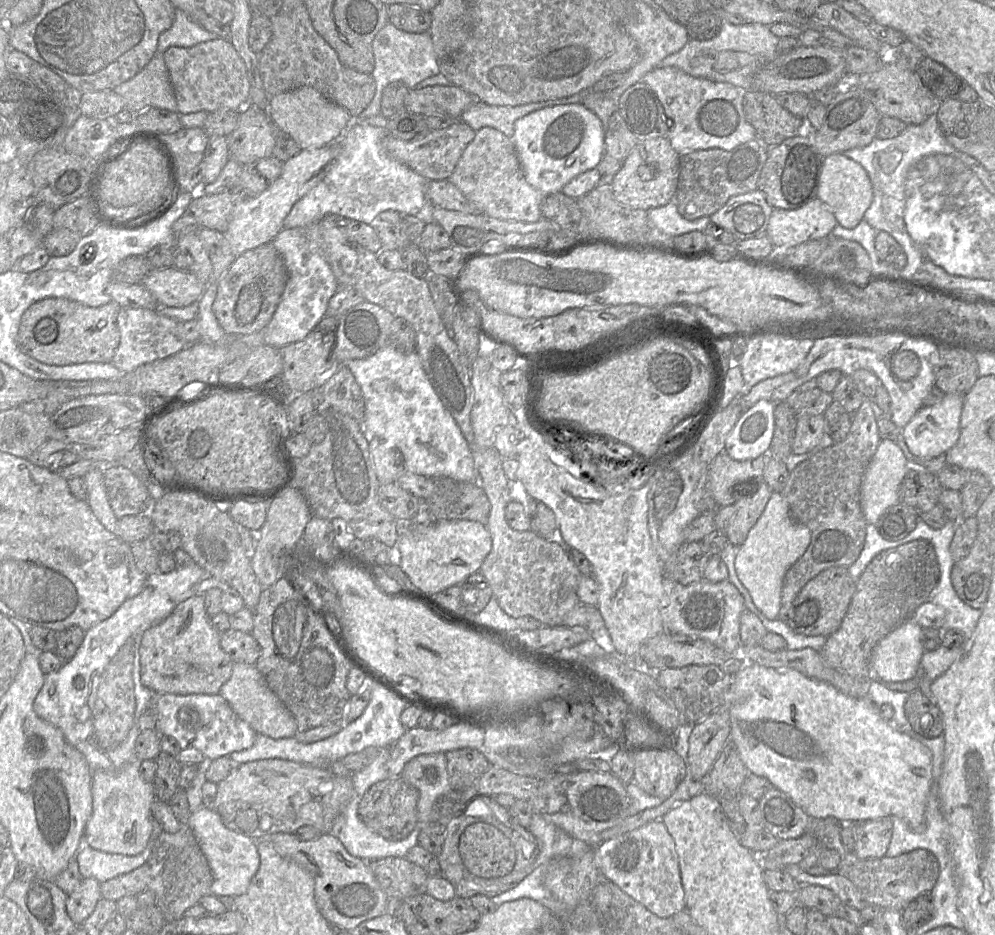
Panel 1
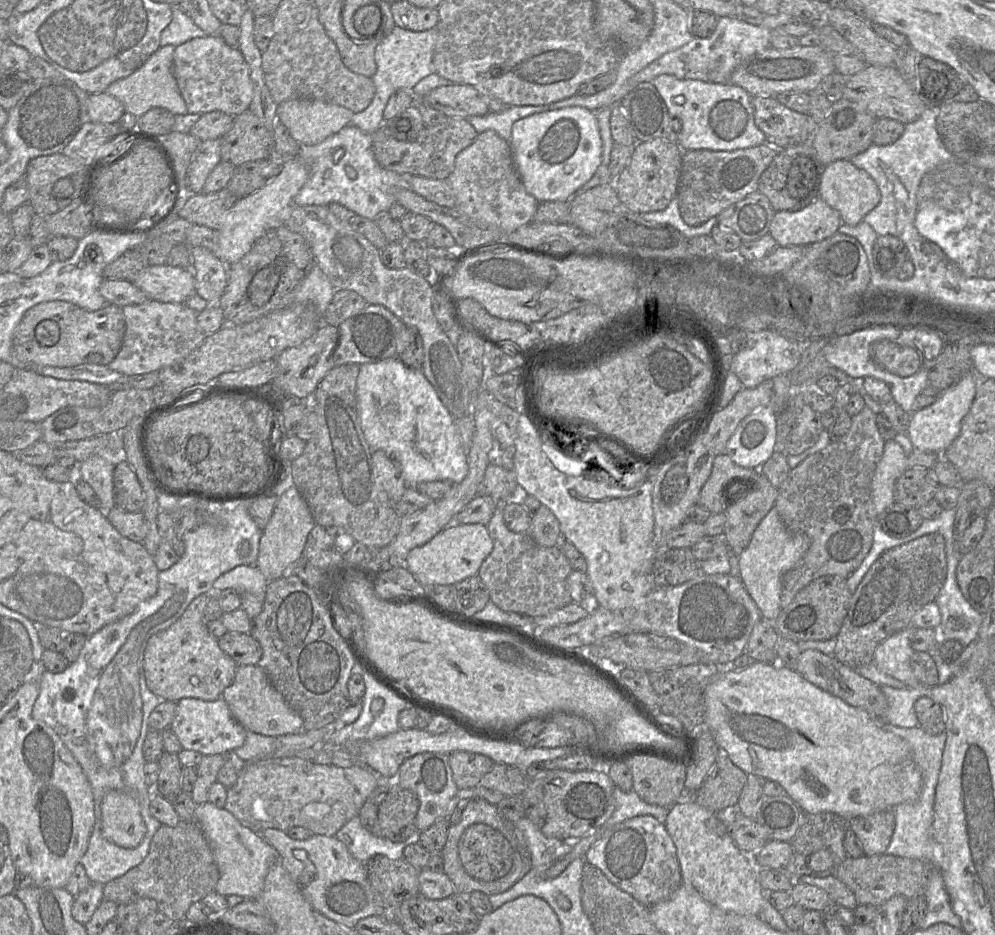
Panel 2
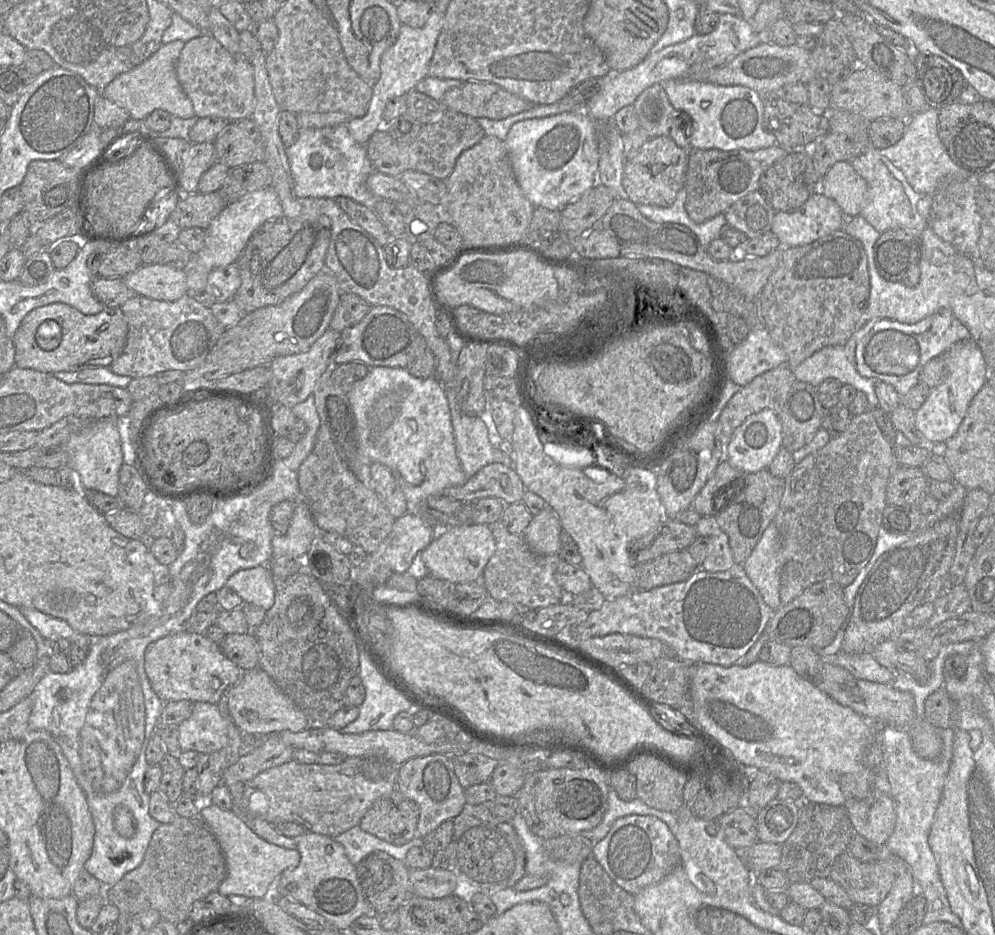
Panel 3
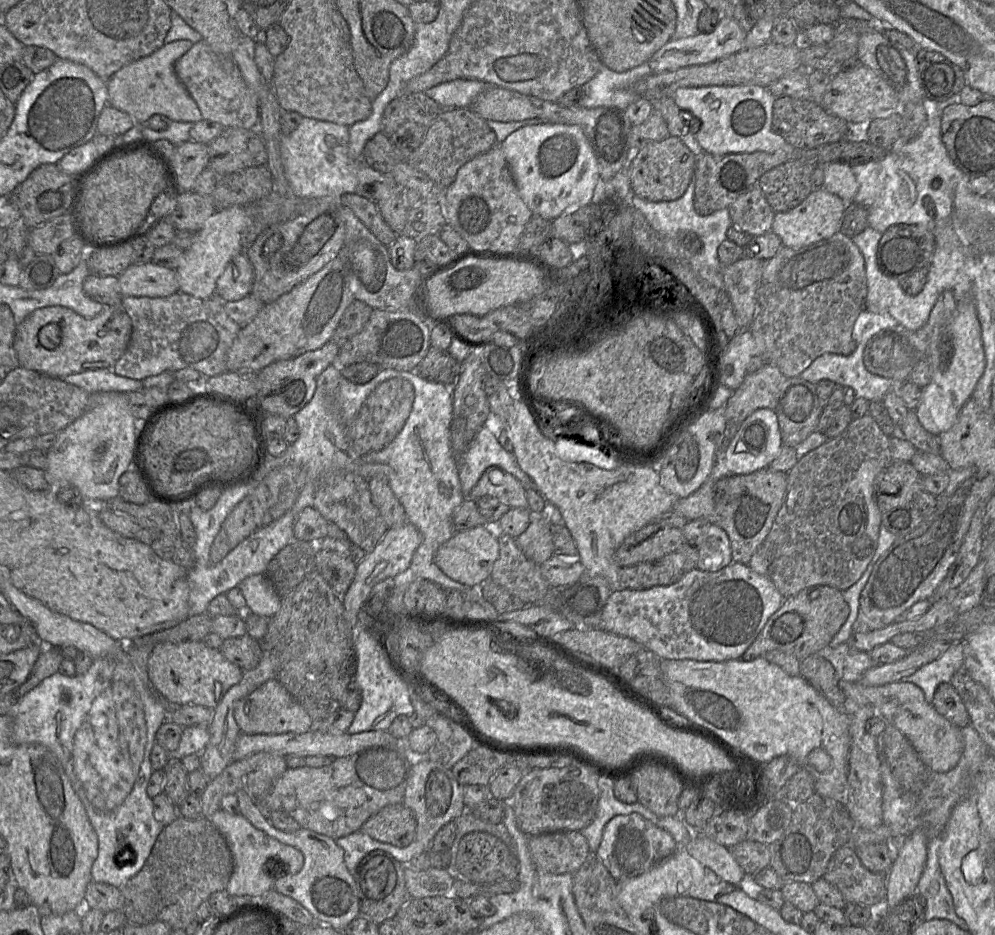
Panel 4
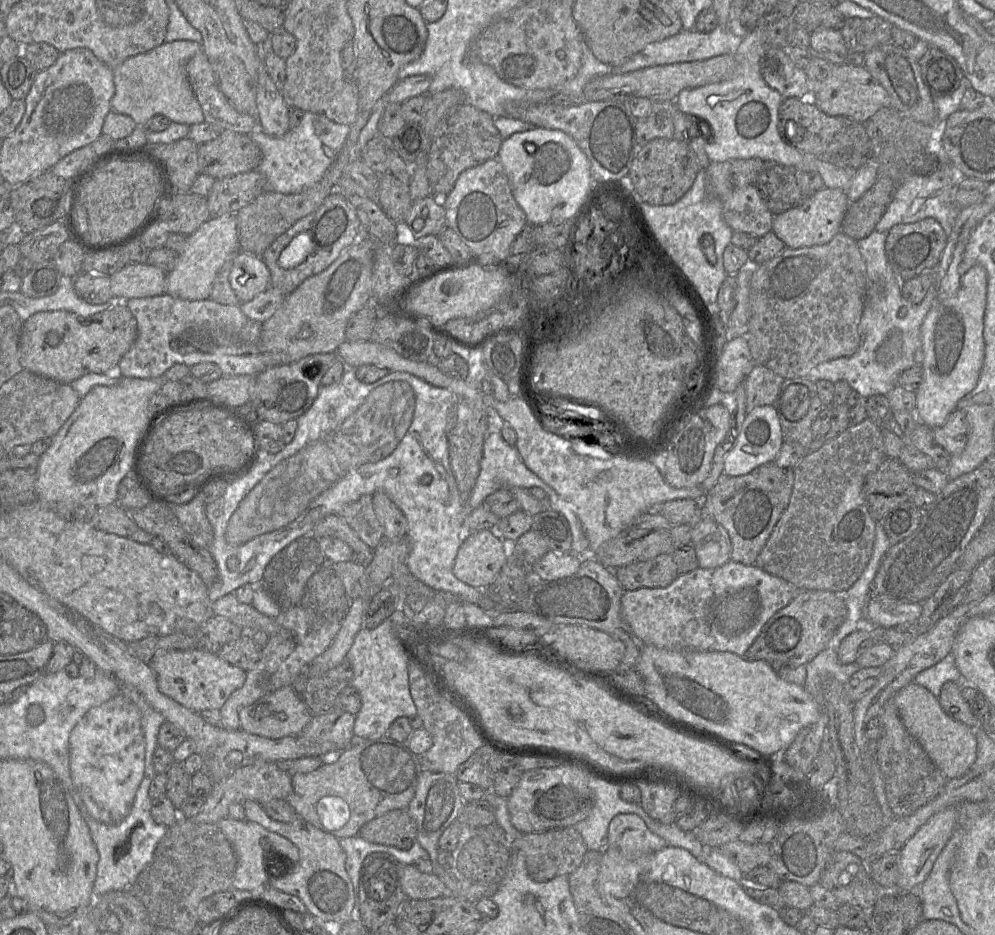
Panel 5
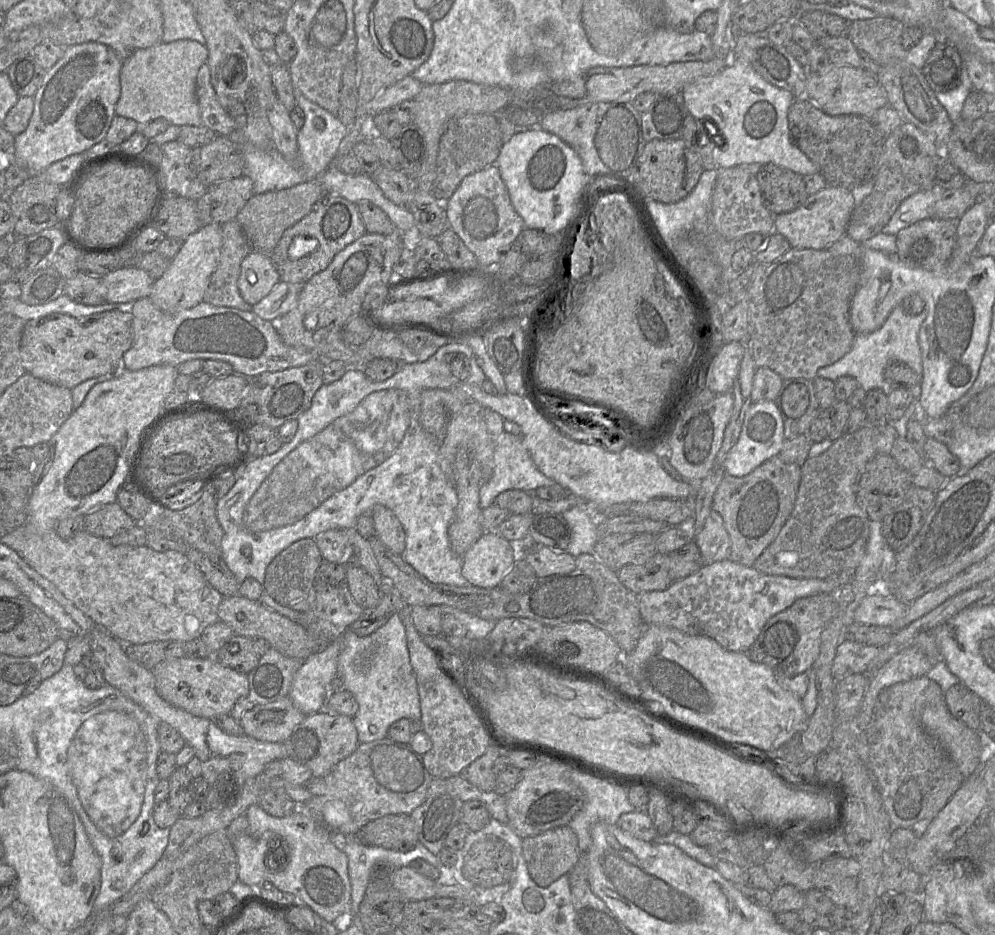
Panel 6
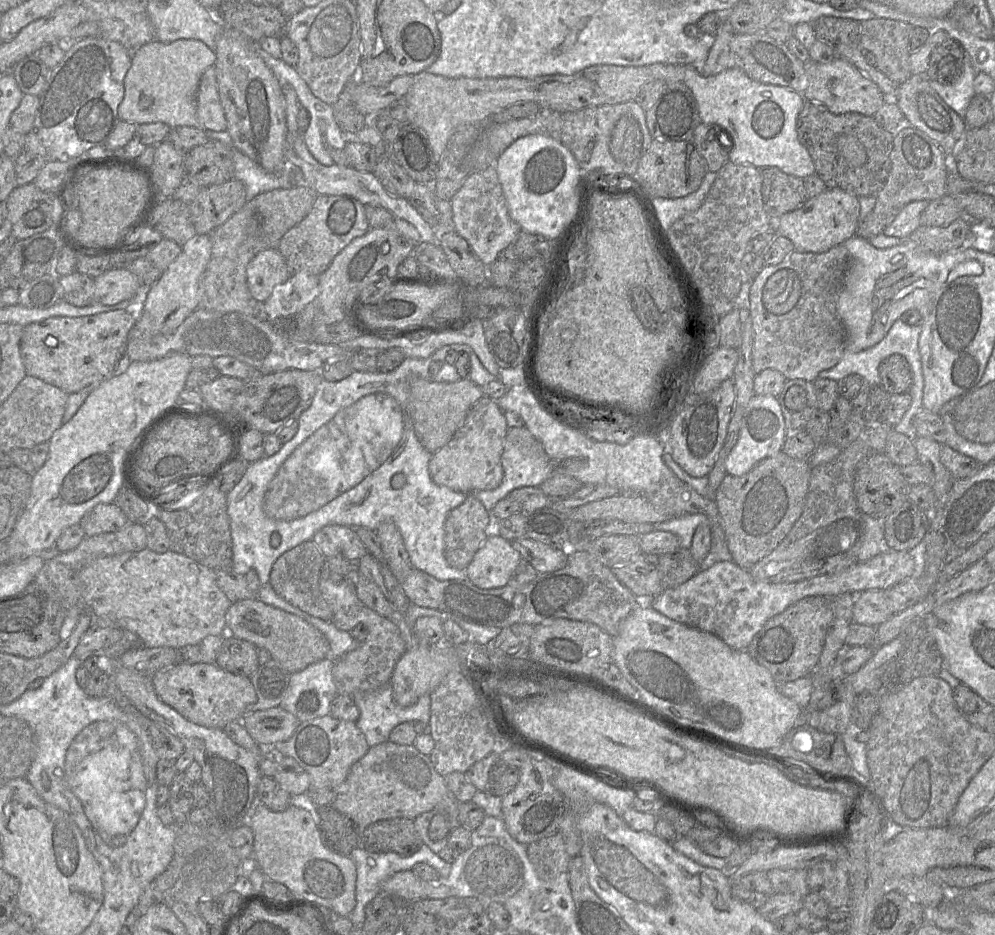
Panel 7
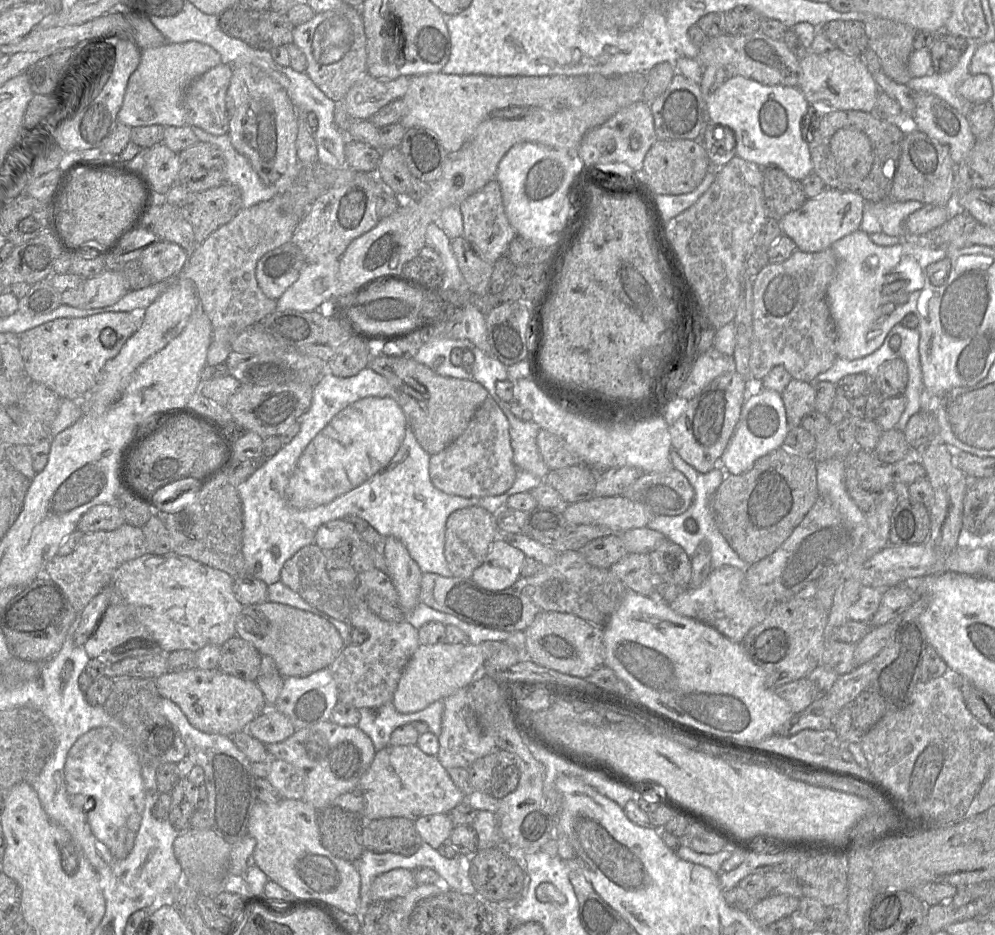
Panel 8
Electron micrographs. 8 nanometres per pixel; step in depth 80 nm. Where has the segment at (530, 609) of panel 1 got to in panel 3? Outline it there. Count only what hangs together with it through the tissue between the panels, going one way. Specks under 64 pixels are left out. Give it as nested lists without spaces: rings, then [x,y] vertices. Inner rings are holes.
[[[501,521],[488,526],[496,544],[495,553],[486,564],[480,580],[488,596],[498,602],[510,602],[531,610],[560,603],[564,592],[555,579],[556,570],[561,562],[559,555],[544,556],[534,553],[522,535],[511,534]]]

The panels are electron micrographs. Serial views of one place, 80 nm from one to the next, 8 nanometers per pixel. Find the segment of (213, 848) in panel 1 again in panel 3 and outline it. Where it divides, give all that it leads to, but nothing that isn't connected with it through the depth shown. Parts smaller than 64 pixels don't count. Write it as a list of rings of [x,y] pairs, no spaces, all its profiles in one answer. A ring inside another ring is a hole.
[[[208,801],[200,805],[198,816],[211,830],[225,856],[227,875],[217,892],[226,897],[231,895],[250,899],[269,897],[282,872],[299,865],[300,854],[297,850],[282,848],[262,839],[232,810],[221,809]]]

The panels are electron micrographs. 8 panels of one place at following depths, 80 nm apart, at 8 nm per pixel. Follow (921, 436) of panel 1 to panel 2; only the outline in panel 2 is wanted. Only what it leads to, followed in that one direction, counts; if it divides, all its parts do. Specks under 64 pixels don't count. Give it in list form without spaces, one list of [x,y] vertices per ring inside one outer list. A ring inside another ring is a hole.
[[[972,369],[956,385],[941,391],[939,398],[933,404],[912,414],[906,434],[915,449],[943,453],[952,445],[960,435],[962,420],[971,408],[979,380]]]

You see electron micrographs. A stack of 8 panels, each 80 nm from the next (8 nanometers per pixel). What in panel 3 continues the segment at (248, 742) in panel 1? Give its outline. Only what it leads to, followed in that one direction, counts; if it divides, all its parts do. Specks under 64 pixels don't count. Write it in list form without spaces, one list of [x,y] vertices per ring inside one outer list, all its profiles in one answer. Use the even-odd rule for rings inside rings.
[[[193,702],[191,716],[178,725],[179,752],[210,754],[228,743],[228,725],[217,704]]]

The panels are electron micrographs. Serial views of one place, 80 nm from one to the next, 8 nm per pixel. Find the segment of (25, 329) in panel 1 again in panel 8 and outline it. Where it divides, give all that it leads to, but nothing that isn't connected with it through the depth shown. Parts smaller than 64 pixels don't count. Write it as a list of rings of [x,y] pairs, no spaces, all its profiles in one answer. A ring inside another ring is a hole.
[[[107,312],[101,314],[95,314],[81,318],[57,318],[52,321],[43,323],[39,326],[31,328],[19,335],[19,351],[24,364],[24,371],[30,377],[32,382],[37,382],[45,385],[56,393],[61,399],[73,399],[81,400],[84,398],[98,383],[100,373],[107,360],[114,358],[127,341],[141,326],[141,314],[140,313],[128,313],[128,312]]]

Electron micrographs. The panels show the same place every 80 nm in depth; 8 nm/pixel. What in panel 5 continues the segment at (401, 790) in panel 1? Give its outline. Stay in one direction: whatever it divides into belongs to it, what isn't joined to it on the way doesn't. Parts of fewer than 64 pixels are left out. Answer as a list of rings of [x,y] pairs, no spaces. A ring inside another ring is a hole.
[[[396,809],[363,825],[358,835],[375,844],[409,850],[417,841],[417,825],[408,809]]]

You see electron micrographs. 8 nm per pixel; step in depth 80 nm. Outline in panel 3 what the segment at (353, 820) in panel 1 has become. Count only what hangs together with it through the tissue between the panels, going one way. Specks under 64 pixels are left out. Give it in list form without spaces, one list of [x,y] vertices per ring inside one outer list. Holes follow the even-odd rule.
[[[359,825],[339,834],[334,839],[340,843],[349,861],[357,867],[359,862],[374,851],[382,851],[393,858],[404,862],[410,848],[423,845],[423,838],[415,836],[412,840],[401,846],[392,845],[374,835],[363,831]]]

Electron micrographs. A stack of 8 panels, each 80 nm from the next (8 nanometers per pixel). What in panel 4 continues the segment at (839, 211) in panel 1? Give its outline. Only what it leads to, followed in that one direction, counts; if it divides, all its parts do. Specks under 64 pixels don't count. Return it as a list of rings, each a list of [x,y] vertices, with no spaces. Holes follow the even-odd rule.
[[[830,162],[824,165],[822,188],[839,196],[846,203],[854,202],[859,187],[851,167],[845,162]]]

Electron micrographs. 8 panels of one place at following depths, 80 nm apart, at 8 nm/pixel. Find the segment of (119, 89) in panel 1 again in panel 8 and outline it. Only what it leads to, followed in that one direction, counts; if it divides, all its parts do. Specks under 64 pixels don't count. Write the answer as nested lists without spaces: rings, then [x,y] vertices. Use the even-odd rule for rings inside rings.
[[[197,41],[165,43],[140,51],[141,63],[128,80],[123,104],[118,112],[118,123],[131,128],[150,125],[164,127],[188,125],[183,107],[185,91],[196,78],[222,63],[221,55],[211,46]]]

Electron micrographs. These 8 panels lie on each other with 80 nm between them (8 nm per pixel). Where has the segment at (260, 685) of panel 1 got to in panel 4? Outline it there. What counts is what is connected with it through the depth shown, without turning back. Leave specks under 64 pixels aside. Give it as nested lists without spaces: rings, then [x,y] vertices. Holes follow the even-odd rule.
[[[277,679],[268,680],[246,697],[236,701],[234,717],[241,733],[245,734],[302,734],[314,728],[307,711]]]

